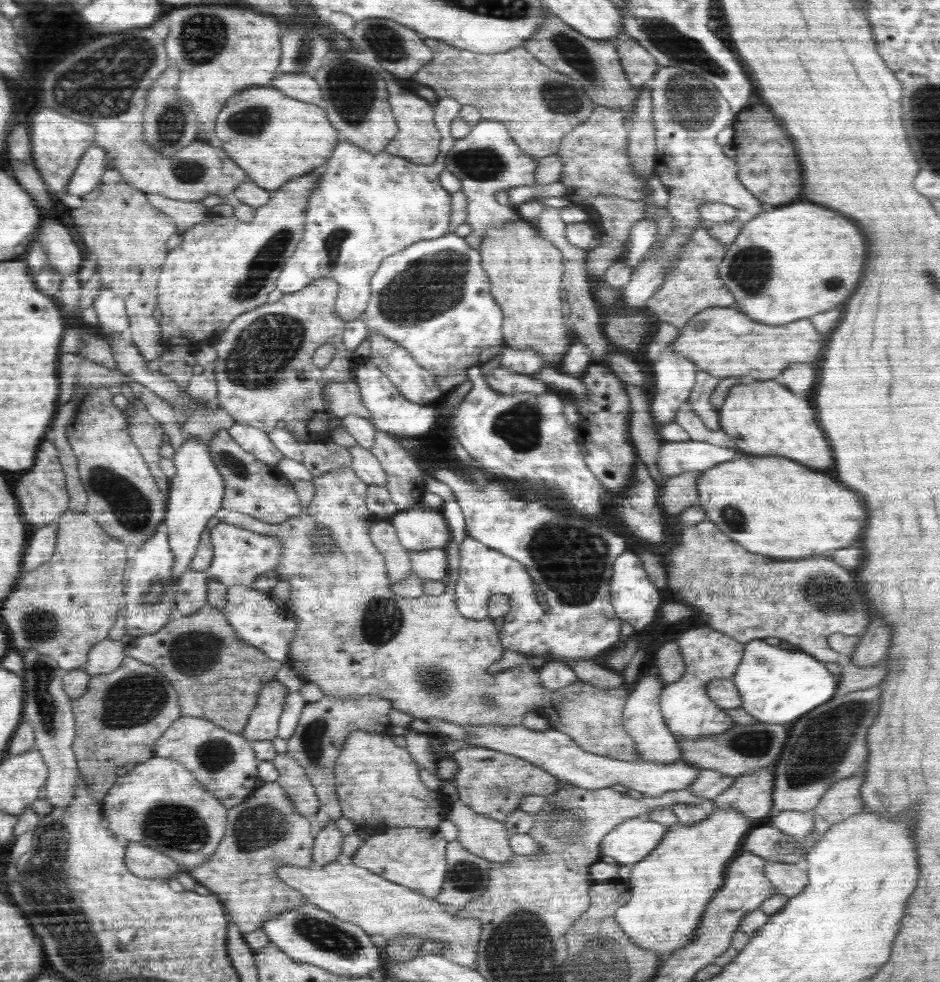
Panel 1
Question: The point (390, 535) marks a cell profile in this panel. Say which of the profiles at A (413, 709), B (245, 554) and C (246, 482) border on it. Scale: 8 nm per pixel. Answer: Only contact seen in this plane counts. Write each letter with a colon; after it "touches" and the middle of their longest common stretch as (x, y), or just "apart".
A: touches (379, 552)
B: apart
C: apart

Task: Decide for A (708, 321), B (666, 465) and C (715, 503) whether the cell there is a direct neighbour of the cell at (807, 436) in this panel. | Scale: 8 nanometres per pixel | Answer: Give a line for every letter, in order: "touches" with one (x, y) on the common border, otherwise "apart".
A: touches (763, 380)
B: touches (740, 450)
C: touches (791, 459)

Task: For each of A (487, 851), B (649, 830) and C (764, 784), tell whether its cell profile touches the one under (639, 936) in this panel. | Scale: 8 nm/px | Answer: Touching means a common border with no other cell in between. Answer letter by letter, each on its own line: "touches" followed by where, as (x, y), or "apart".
A: apart
B: touches (652, 848)
C: touches (738, 812)

